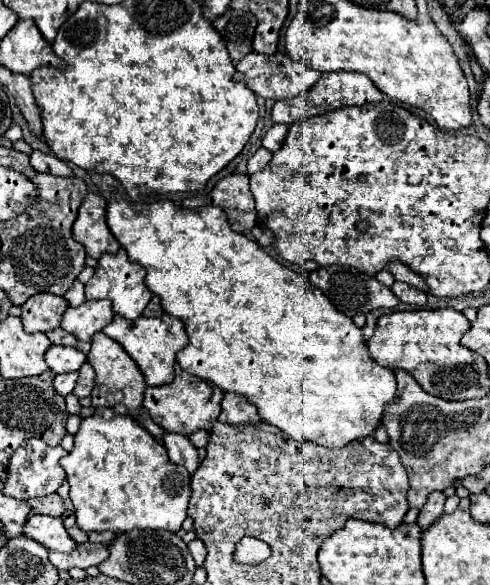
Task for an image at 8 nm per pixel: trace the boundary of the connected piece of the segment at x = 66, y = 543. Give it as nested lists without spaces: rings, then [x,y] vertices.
[[[32,514],[24,526],[24,534],[46,546],[48,550],[58,550],[58,552],[74,552],[76,542],[68,536],[64,522],[60,518],[52,516],[36,516]]]

